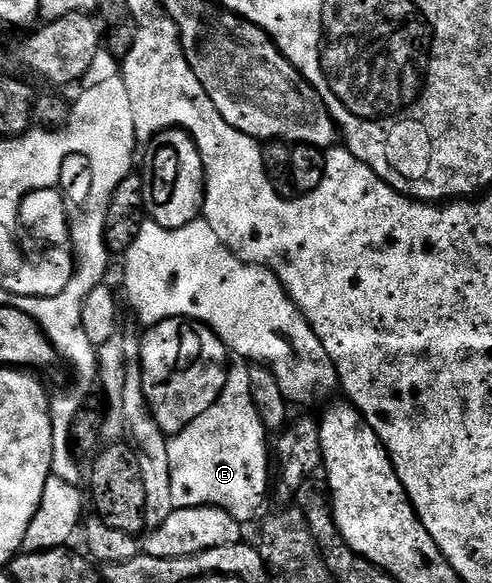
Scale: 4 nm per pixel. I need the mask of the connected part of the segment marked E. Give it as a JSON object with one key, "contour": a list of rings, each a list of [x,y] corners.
{"contour":[[[240,357],[234,358],[229,364],[229,376],[225,382],[223,393],[219,393],[219,397],[215,401],[215,405],[211,405],[211,409],[207,409],[207,413],[199,413],[199,417],[195,417],[195,421],[191,421],[191,425],[187,425],[177,435],[169,439],[169,456],[171,457],[171,501],[174,508],[179,507],[222,507],[227,513],[231,513],[231,517],[242,521],[248,521],[253,514],[261,507],[261,502],[265,499],[265,494],[269,495],[271,491],[271,443],[268,443],[265,423],[259,417],[259,413],[255,409],[255,401],[251,401],[251,373],[249,368],[250,360]]]}

